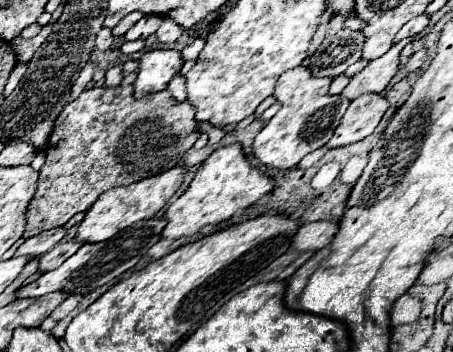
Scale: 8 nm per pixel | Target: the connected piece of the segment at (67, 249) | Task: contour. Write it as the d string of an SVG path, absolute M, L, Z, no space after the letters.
M71 240L71 242L59 242L53 250L49 250L47 254L43 254L41 258L39 258L39 270L37 272L49 272L49 270L55 270L55 268L59 268L69 256L73 256L77 250L81 248L81 244L79 242L75 242L75 240Z

